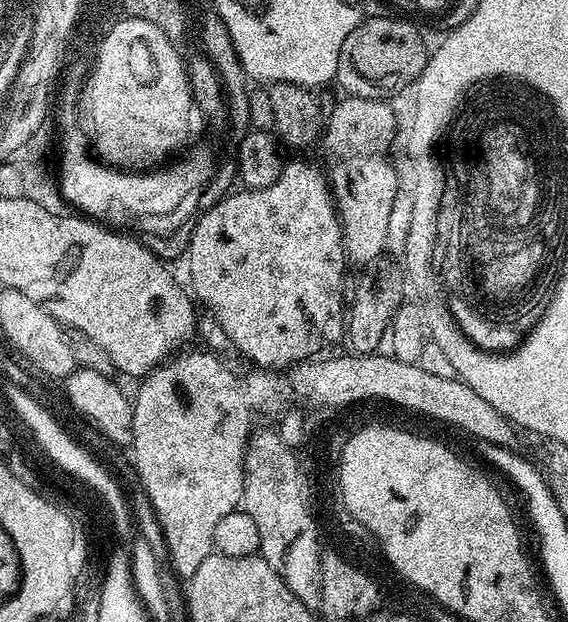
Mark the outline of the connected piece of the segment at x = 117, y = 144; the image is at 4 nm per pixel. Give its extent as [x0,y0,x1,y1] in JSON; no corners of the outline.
[82,21,202,170]

